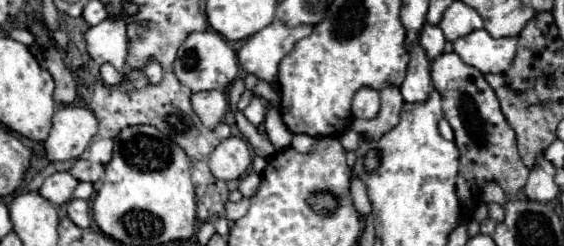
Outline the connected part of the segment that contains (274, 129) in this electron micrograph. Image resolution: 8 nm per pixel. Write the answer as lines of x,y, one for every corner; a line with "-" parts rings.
267,103
267,115
265,115
263,127
265,127
265,133
267,133
269,141
273,143
273,147
277,151
283,151
283,149
287,149
291,145
293,133
285,127
279,109
275,105
271,105
271,103

